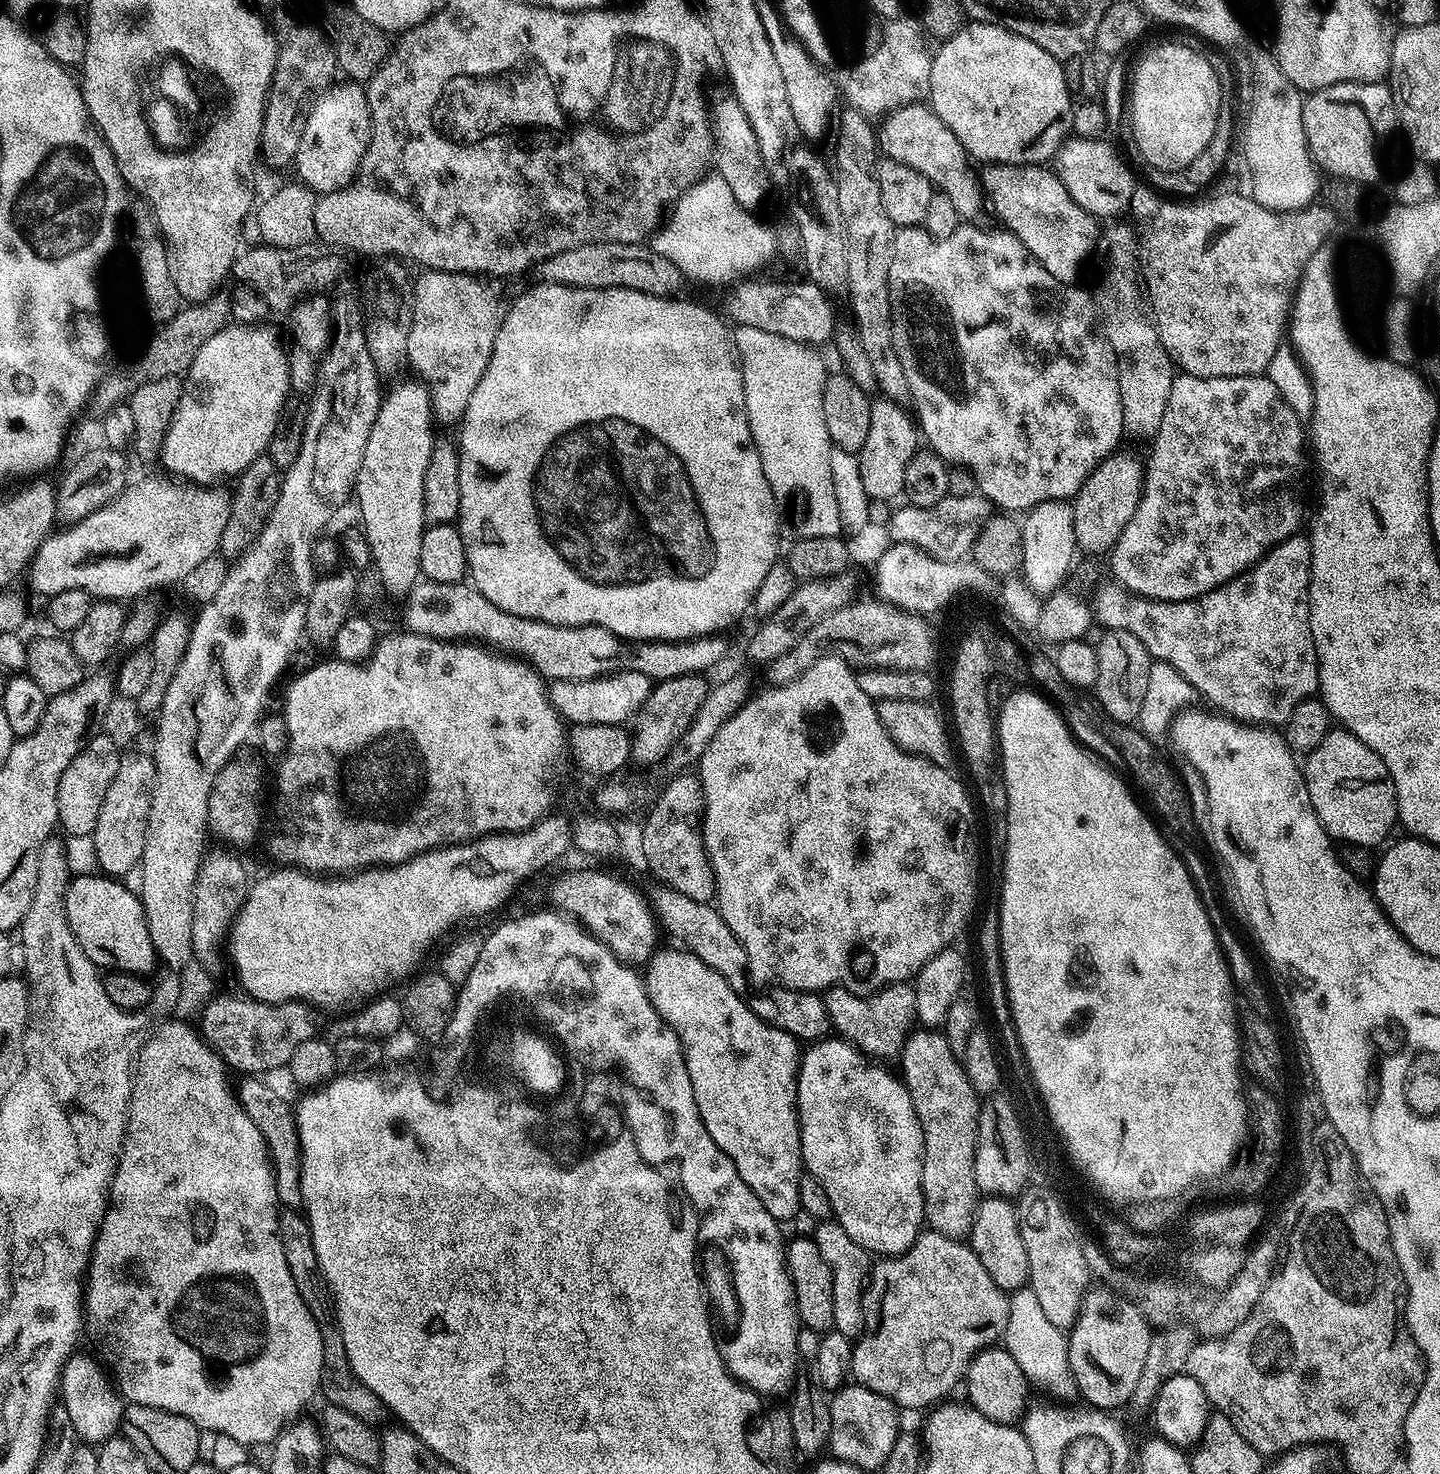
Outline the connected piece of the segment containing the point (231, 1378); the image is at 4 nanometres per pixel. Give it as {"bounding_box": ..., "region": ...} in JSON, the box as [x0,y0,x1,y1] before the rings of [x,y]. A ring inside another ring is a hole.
{"bounding_box":[82,1018,324,1444],"region":[[[177,1018],[169,1019],[161,1023],[156,1033],[145,1039],[138,1057],[138,1067],[134,1072],[134,1083],[132,1086],[132,1104],[128,1108],[128,1131],[124,1133],[124,1147],[120,1150],[120,1158],[116,1166],[116,1173],[112,1175],[112,1182],[104,1217],[100,1220],[100,1226],[96,1230],[96,1243],[92,1246],[92,1259],[88,1262],[86,1273],[86,1287],[82,1292],[82,1304],[86,1309],[86,1328],[92,1331],[92,1336],[96,1339],[96,1344],[100,1347],[99,1355],[103,1363],[110,1369],[114,1377],[115,1387],[118,1389],[121,1397],[129,1404],[141,1404],[142,1406],[154,1406],[174,1414],[182,1414],[190,1418],[205,1433],[221,1432],[224,1436],[229,1436],[236,1444],[268,1444],[271,1440],[279,1441],[281,1439],[280,1431],[311,1402],[317,1399],[320,1390],[320,1379],[324,1373],[324,1332],[320,1324],[315,1320],[313,1309],[302,1302],[302,1294],[298,1294],[298,1286],[294,1286],[294,1278],[290,1274],[290,1266],[286,1266],[286,1254],[284,1253],[284,1243],[280,1240],[280,1212],[278,1211],[278,1201],[276,1198],[276,1177],[272,1175],[272,1165],[268,1159],[268,1148],[264,1145],[262,1134],[254,1122],[242,1110],[237,1093],[228,1085],[229,1073],[226,1071],[226,1065],[209,1044],[205,1044],[199,1031],[188,1024],[183,1024]]]}

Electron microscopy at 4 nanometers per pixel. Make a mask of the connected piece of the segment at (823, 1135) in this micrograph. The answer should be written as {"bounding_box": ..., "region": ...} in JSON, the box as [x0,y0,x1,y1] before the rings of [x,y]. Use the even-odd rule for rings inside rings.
{"bounding_box":[796,1038,926,1258],"region":[[[821,1038],[815,1042],[809,1043],[803,1049],[800,1057],[800,1066],[796,1074],[796,1114],[800,1122],[800,1158],[803,1167],[806,1169],[807,1175],[813,1176],[822,1186],[822,1190],[826,1190],[826,1195],[830,1198],[830,1206],[832,1207],[832,1214],[837,1224],[842,1226],[842,1230],[846,1230],[846,1234],[850,1234],[850,1238],[854,1238],[854,1242],[858,1242],[858,1246],[862,1246],[870,1254],[875,1254],[880,1258],[887,1258],[889,1256],[899,1256],[916,1240],[920,1235],[922,1229],[925,1227],[926,1221],[924,1219],[924,1191],[922,1190],[922,1166],[924,1165],[924,1135],[922,1134],[922,1126],[918,1122],[918,1114],[914,1110],[914,1102],[908,1093],[908,1085],[904,1083],[899,1075],[891,1076],[886,1069],[883,1068],[883,1063],[877,1062],[875,1059],[864,1055],[860,1049],[848,1043],[843,1038]]]}

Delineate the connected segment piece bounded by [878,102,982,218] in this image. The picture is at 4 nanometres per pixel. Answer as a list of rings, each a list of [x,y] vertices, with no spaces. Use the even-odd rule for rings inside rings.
[[[920,102],[905,104],[887,113],[883,120],[884,125],[878,128],[879,151],[884,151],[887,159],[918,170],[918,174],[925,176],[943,195],[948,196],[960,218],[972,218],[980,208],[980,200],[982,204],[982,189],[977,173],[968,169],[969,157],[946,122],[942,122],[942,118],[938,118],[931,107]]]

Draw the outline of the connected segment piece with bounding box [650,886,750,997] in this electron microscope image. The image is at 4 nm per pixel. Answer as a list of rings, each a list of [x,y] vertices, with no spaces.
[[[660,886],[657,889],[650,898],[659,923],[665,929],[668,927],[684,943],[681,945],[687,951],[693,952],[699,960],[706,962],[706,966],[722,974],[722,978],[726,978],[726,982],[738,995],[747,997],[748,984],[750,985],[748,955],[742,942],[734,938],[730,926],[726,926],[726,922],[720,917],[719,911],[711,903],[694,902],[694,898],[686,898],[673,888]]]

